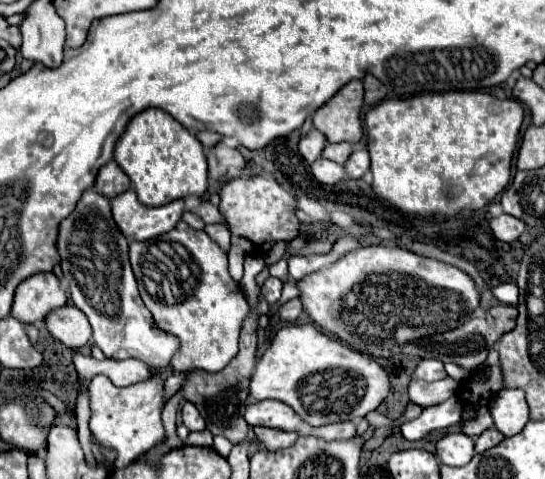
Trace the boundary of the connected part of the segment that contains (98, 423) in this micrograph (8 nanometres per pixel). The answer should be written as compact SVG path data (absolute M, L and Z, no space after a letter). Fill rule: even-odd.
M95 375L89 381L87 395L91 407L89 427L101 447L115 449L123 459L129 455L131 463L141 453L147 453L149 449L165 441L165 429L161 423L165 393L147 393L147 381L119 389L105 375Z

